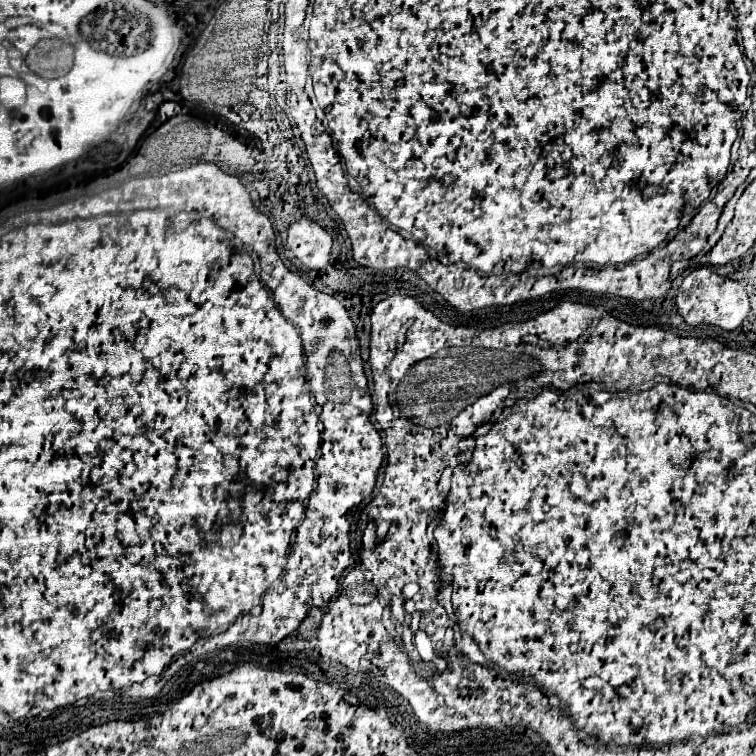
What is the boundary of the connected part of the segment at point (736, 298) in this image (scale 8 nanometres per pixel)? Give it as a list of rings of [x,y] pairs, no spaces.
[[[703,266],[703,268],[697,268],[695,272],[691,272],[683,280],[683,284],[677,292],[677,310],[681,312],[685,322],[691,326],[713,324],[723,330],[735,330],[737,326],[741,326],[741,322],[749,314],[749,298],[747,298],[745,288],[737,280],[723,278],[723,276],[715,274],[711,268]]]

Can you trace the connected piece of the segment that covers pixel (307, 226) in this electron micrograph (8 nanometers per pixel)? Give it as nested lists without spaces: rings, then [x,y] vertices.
[[[301,218],[287,230],[287,246],[311,270],[321,270],[329,264],[333,238],[317,222]]]

